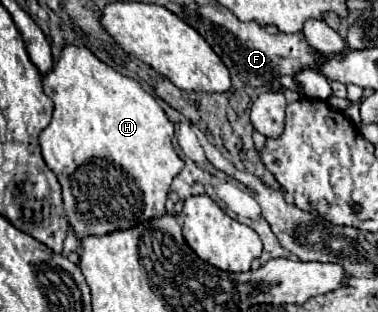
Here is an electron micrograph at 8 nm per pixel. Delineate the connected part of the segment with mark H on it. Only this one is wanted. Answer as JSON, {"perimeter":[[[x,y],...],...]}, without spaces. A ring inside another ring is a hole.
{"perimeter":[[[75,44],[65,46],[57,64],[43,76],[43,90],[53,100],[55,110],[39,142],[45,164],[63,186],[63,206],[77,236],[101,236],[165,214],[167,192],[171,180],[181,172],[183,160],[173,150],[173,124],[167,120],[159,102],[137,80],[107,66],[89,48]]]}

